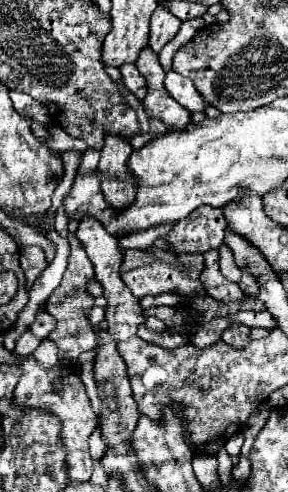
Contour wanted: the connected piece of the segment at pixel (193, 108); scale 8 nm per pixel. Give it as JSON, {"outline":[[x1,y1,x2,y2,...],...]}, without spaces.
{"outline":[[170,70,170,72,166,74,164,84,166,84,168,94,170,94,176,102,180,102,186,110,190,110,190,112,204,112,206,102,204,102,204,98,200,96,200,92,194,88,194,84,192,84,190,78,184,78,184,76,180,76,180,74,176,74,176,72]]}

